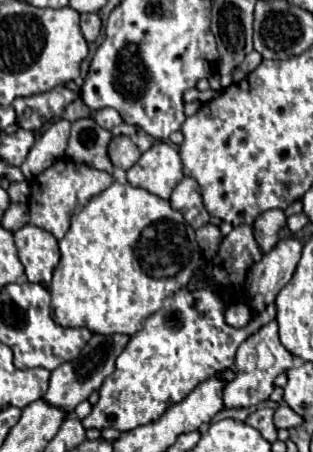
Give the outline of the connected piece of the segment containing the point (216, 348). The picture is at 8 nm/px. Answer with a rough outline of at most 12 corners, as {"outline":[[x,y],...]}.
{"outline":[[212,288],[148,316],[85,429],[134,430],[232,368],[230,328]]}

